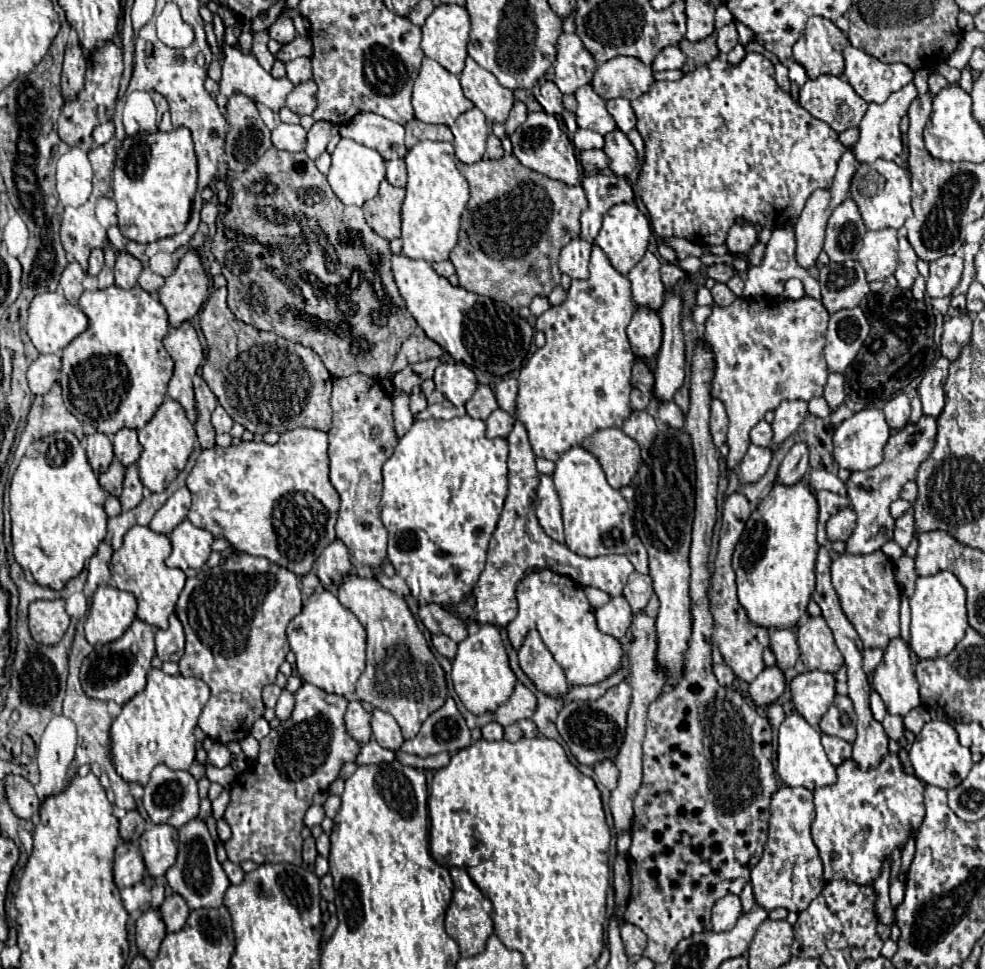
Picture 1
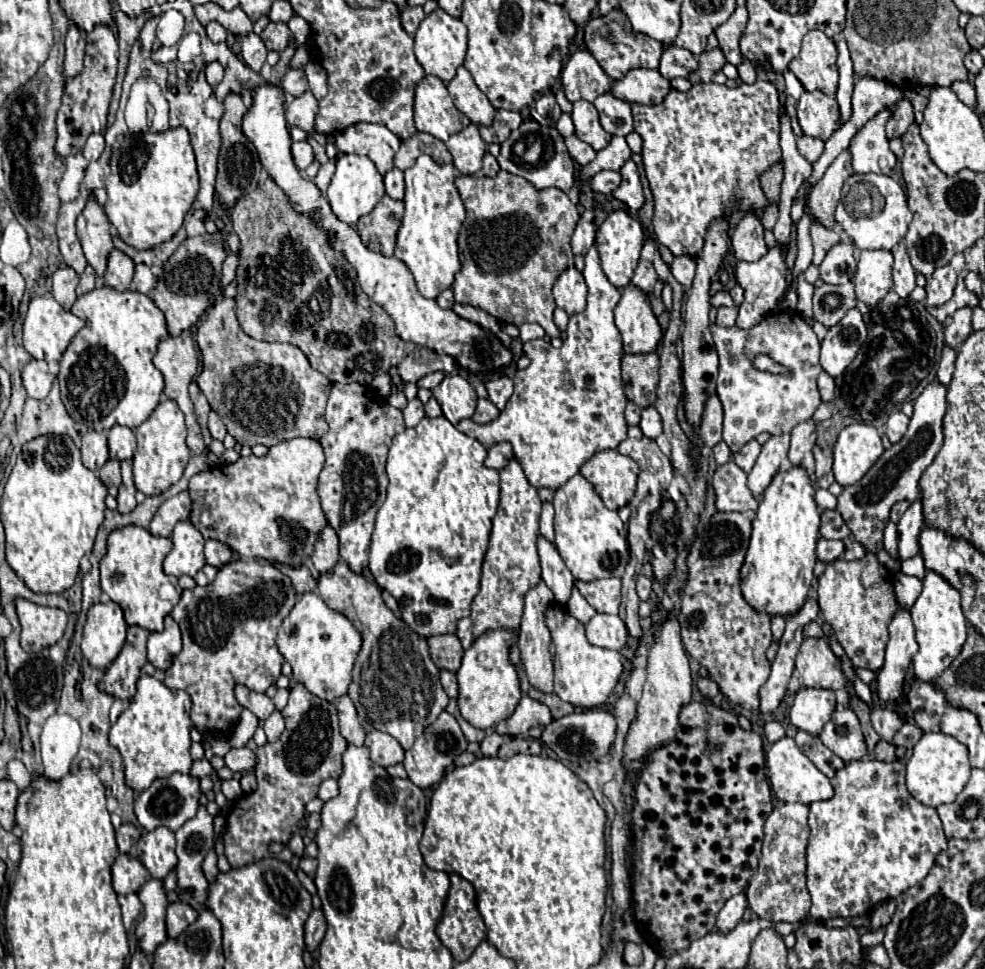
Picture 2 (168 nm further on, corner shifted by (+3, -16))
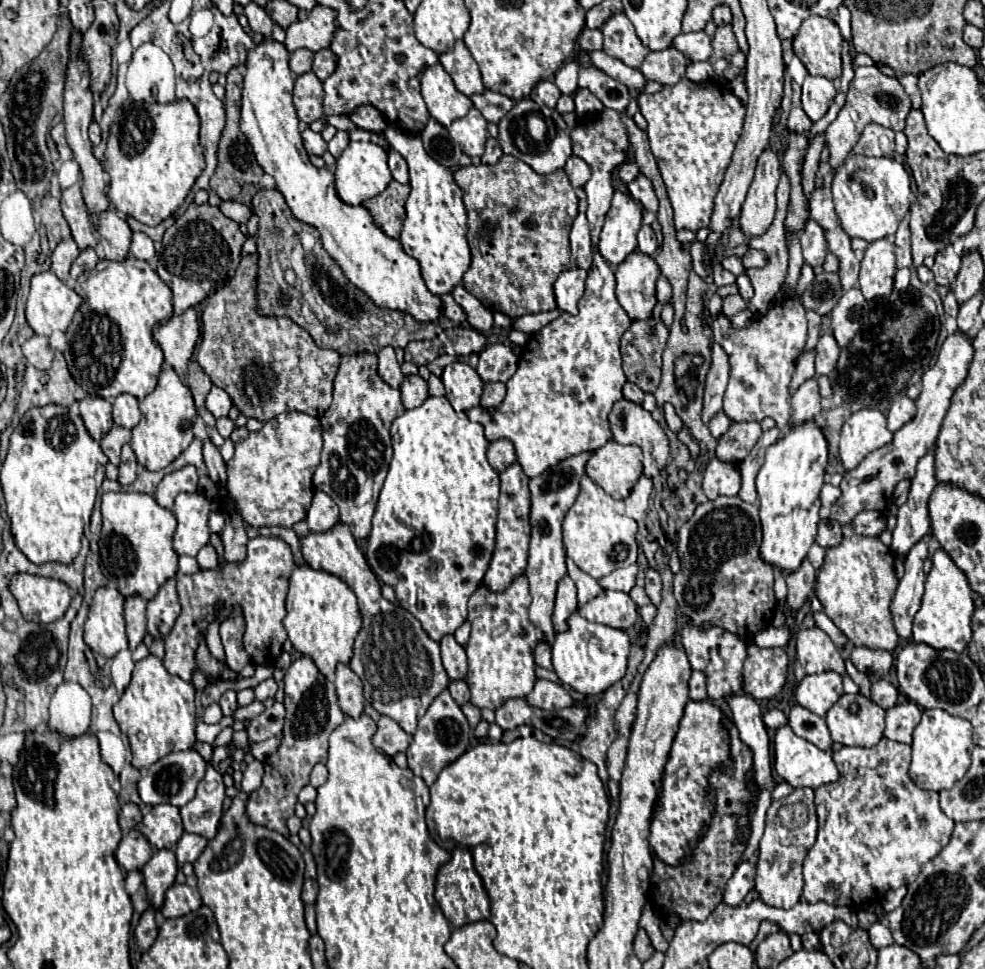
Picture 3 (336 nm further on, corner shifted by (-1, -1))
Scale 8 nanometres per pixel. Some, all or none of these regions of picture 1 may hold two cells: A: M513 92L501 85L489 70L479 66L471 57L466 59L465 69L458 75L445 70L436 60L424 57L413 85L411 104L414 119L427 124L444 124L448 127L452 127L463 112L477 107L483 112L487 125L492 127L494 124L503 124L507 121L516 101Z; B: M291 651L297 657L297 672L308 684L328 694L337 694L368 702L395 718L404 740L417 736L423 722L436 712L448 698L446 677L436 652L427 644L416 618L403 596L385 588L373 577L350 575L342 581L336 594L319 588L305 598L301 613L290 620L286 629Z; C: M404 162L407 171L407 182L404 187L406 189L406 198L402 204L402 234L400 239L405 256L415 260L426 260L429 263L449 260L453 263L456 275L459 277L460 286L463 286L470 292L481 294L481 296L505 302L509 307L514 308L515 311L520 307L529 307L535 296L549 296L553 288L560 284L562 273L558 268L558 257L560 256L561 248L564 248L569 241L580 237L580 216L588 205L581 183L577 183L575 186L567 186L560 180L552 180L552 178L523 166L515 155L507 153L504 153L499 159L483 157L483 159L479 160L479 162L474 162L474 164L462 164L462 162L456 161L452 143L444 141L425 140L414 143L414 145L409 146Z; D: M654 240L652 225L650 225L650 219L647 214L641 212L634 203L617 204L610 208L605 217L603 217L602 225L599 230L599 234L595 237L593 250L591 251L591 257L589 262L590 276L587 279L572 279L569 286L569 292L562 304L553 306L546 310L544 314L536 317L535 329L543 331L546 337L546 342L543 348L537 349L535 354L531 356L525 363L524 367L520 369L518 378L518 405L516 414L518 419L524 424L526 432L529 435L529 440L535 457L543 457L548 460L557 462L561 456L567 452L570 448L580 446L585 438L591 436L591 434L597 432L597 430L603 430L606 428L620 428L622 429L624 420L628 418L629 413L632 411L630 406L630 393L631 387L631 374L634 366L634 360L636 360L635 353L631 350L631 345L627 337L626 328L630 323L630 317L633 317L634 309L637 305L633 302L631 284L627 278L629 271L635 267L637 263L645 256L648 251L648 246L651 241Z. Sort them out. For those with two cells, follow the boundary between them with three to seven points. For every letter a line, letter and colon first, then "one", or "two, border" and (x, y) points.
A: two, border (458, 75), (462, 92), (474, 106)
B: two, border (336, 594), (338, 601), (359, 622), (366, 632), (365, 666), (356, 680), (355, 697)
C: two, border (456, 161), (457, 169), (468, 184), (469, 198), (460, 217), (457, 242), (448, 259)
D: two, border (594, 245), (610, 261), (626, 277)

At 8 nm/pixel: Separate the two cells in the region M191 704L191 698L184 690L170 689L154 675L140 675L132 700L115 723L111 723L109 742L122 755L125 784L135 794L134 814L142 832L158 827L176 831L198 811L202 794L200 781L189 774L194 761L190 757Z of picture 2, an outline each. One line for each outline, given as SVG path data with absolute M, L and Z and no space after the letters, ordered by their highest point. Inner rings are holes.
M140 675L136 681L136 692L126 708L111 723L109 742L122 755L125 766L125 784L137 794L150 787L159 778L173 772L188 774L193 764L190 757L191 698L184 690L173 690L159 682L154 675Z
M173 772L166 778L154 780L149 788L134 796L134 814L140 824L139 828L142 832L154 831L158 827L170 828L170 831L178 830L186 820L196 815L201 794L199 778L189 773Z

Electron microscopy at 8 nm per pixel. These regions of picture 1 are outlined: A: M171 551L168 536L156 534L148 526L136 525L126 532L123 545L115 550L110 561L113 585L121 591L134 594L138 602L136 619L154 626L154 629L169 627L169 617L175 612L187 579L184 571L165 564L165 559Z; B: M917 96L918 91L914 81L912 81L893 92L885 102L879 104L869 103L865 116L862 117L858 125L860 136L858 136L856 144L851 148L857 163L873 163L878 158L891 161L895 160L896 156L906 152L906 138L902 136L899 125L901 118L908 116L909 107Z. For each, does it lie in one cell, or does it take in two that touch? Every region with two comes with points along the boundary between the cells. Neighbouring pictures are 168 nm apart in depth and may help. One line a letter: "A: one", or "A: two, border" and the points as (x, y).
A: one
B: one

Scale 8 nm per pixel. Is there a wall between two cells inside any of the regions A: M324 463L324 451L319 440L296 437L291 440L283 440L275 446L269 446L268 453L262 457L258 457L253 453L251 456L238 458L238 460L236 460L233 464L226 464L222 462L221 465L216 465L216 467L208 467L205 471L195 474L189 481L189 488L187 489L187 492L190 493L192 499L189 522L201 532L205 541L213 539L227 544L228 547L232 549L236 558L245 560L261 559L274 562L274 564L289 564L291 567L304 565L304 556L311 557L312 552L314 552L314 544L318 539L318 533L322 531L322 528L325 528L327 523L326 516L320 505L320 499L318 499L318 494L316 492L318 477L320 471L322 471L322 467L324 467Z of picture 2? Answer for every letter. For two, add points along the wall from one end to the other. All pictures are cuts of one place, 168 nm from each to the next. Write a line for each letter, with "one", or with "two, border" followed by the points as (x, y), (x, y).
A: one

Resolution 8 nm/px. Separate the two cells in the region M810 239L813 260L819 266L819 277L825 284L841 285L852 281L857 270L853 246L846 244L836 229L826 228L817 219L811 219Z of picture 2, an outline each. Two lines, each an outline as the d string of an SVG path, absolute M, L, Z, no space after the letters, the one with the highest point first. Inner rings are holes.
M811 219L810 222L810 239L813 244L813 260L815 266L819 266L824 260L828 250L843 241L842 236L836 229L826 228L819 223L817 219Z
M842 241L832 246L819 265L819 277L825 284L841 285L852 281L857 270L853 246Z

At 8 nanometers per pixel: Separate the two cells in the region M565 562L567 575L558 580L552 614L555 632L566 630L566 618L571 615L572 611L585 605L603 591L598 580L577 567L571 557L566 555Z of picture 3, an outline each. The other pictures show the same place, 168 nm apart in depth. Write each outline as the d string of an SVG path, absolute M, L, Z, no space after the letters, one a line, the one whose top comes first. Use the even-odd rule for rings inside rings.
M565 556L565 562L567 567L567 575L574 581L577 589L577 604L579 606L585 605L594 597L597 597L601 593L602 587L600 587L598 580L594 577L590 577L588 573L582 571L580 567L574 564L572 558Z
M564 575L557 583L555 607L552 614L555 632L562 632L567 629L566 618L578 607L575 583L569 575Z

